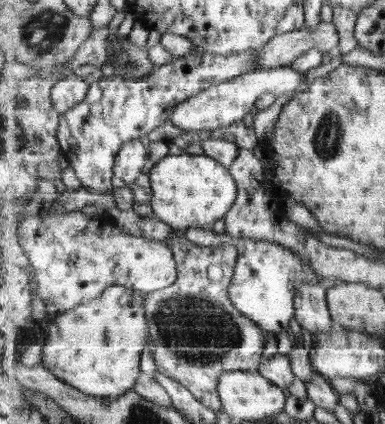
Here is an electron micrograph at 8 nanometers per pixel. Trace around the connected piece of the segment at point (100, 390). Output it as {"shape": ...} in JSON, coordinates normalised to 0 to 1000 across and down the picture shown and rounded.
{"shape":[[[319,672],[281,677],[262,700],[221,710],[195,729],[153,736],[138,764],[125,767],[117,811],[91,823],[83,842],[132,873],[153,894],[226,932],[244,932],[265,943],[325,932],[348,917],[364,892],[369,837],[387,823],[387,807],[392,807],[374,712],[374,693],[353,682]]]}

